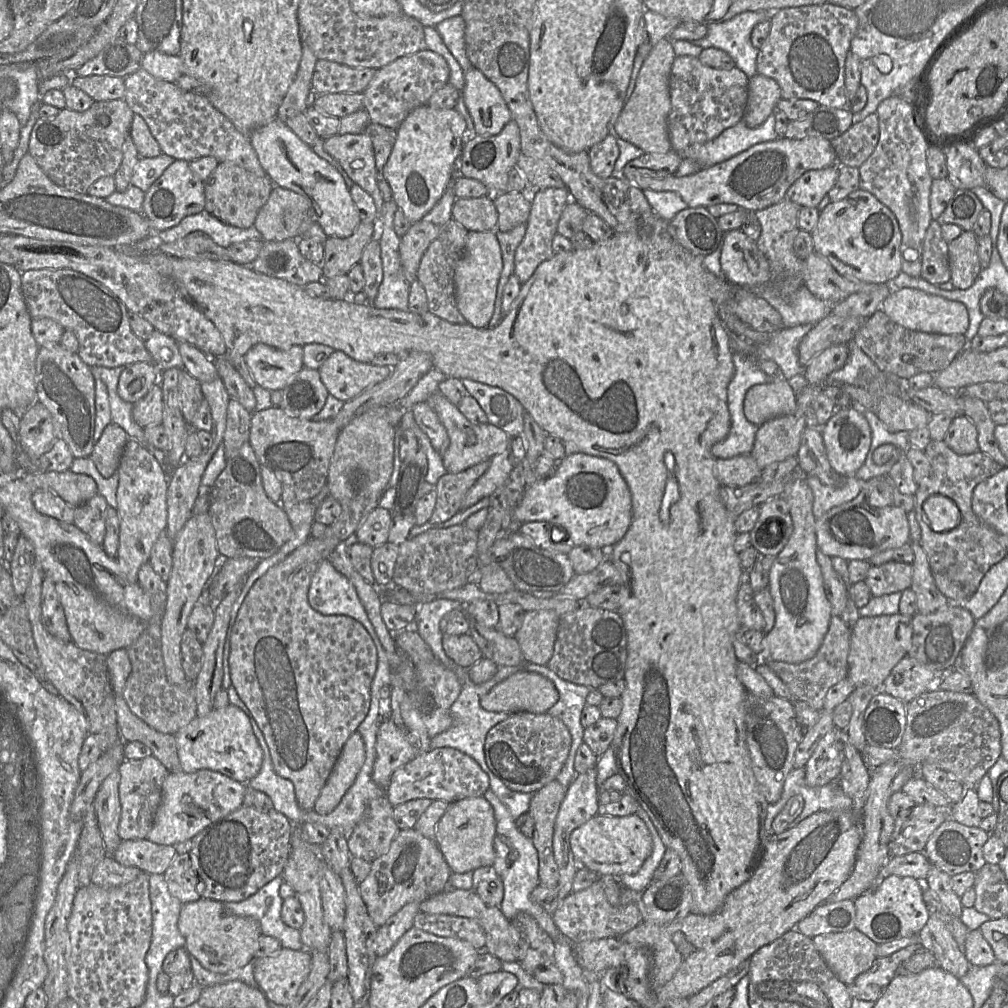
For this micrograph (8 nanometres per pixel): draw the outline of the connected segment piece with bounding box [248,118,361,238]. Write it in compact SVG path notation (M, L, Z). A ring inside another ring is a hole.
M278 118L255 129L248 138L272 183L307 198L317 215L317 222L328 237L346 238L353 234L361 218L349 188L336 168L317 155Z

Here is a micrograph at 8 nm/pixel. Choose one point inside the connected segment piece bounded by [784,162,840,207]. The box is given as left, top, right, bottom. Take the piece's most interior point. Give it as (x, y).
(810, 188)

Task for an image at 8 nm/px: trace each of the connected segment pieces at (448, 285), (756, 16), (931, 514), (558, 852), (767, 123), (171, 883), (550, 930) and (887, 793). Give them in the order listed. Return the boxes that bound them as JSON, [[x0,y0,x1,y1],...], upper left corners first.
[[417,218,468,325],[691,9,780,78],[923,494,961,532],[553,768,599,904],[675,113,778,168],[163,853,202,904],[483,790,562,940],[829,691,1001,902]]

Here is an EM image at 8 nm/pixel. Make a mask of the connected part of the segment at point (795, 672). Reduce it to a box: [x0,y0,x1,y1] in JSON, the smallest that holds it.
[756,616,851,712]

